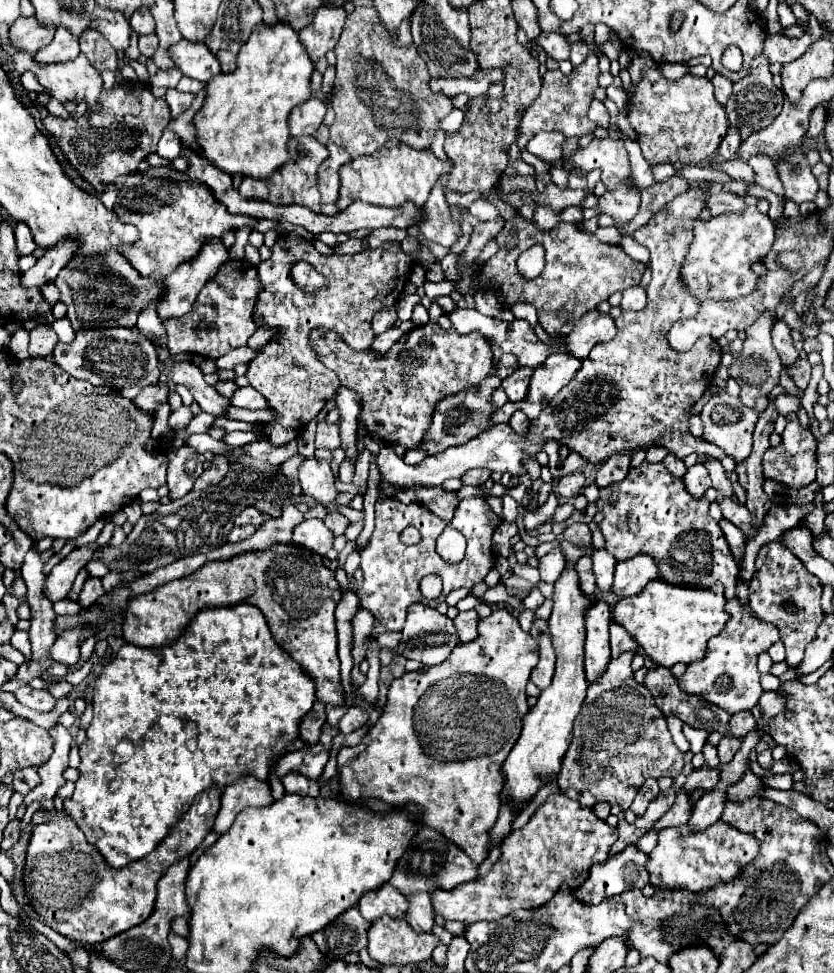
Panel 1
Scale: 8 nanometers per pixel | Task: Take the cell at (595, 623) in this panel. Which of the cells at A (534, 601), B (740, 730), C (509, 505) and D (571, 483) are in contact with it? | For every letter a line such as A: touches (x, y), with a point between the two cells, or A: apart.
A: apart
B: apart
C: apart
D: apart

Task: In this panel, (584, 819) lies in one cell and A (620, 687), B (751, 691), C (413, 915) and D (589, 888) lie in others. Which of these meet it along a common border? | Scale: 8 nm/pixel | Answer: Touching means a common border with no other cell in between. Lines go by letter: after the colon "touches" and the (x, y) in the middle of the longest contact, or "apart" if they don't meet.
A: touches (575, 799)
B: apart
C: touches (432, 903)
D: touches (590, 870)

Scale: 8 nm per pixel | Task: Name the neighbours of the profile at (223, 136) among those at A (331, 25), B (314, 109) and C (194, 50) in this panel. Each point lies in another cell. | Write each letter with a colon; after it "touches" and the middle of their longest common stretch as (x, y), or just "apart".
A: touches (304, 48)
B: touches (290, 112)
C: touches (212, 76)

